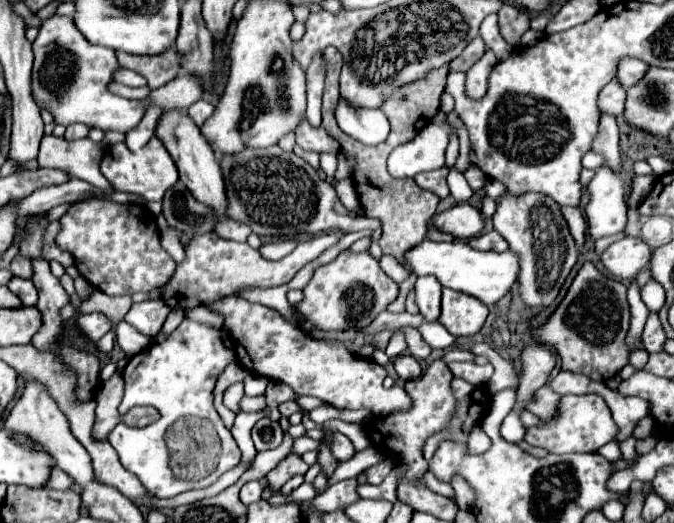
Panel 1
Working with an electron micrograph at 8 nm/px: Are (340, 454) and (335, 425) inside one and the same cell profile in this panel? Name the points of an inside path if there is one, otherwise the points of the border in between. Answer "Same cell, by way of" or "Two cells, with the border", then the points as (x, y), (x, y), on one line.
Two cells, with the border (335, 433), (338, 432), (346, 435), (354, 444), (355, 451), (358, 454)

